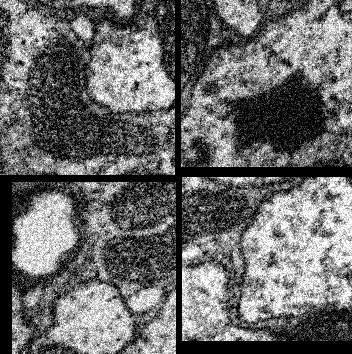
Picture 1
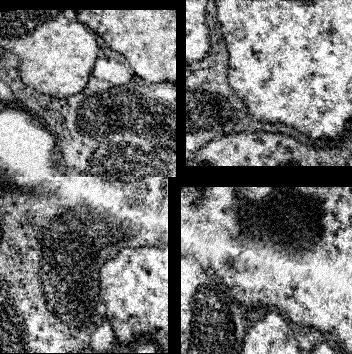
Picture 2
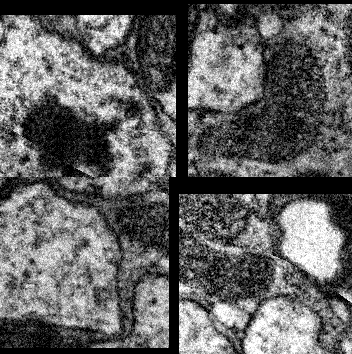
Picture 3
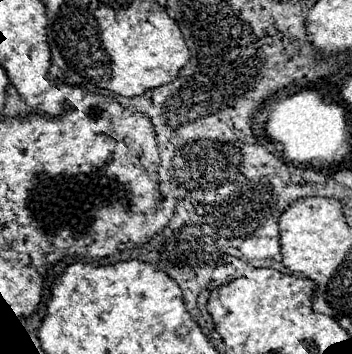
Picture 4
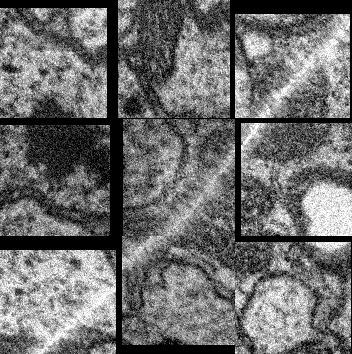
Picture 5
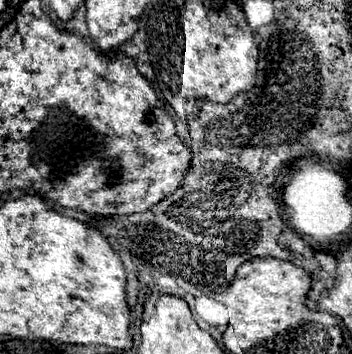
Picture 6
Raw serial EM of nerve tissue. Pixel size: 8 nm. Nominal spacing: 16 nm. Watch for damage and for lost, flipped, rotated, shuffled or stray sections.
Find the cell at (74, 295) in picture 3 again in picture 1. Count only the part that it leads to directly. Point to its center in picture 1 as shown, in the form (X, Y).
(325, 246)

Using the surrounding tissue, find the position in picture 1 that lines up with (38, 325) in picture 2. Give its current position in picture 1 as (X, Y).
(21, 47)

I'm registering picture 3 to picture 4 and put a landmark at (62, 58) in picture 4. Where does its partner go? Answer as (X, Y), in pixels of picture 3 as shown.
(136, 42)

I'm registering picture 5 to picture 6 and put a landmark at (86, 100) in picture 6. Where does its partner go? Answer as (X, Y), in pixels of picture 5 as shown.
(70, 97)

